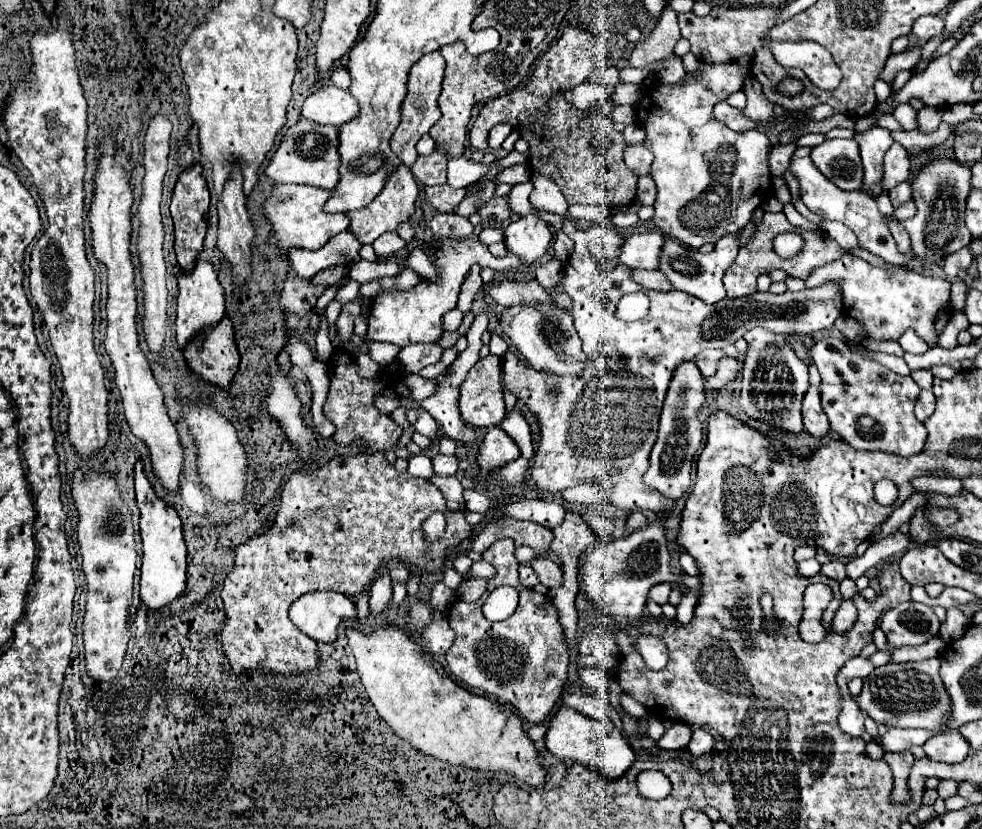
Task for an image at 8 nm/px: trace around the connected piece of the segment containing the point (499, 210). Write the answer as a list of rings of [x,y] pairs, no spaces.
[[[493,197],[491,201],[485,201],[477,213],[481,215],[483,221],[487,223],[501,223],[501,221],[507,221],[507,219],[513,219],[513,211],[509,207],[509,199],[507,197]]]

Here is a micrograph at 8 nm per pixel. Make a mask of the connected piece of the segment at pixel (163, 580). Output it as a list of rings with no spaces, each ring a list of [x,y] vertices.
[[[143,465],[135,467],[135,495],[137,507],[141,511],[139,529],[143,541],[143,561],[141,561],[141,601],[149,611],[157,611],[171,601],[175,601],[185,591],[187,581],[187,547],[183,541],[181,519],[173,507],[169,507],[163,499],[159,499],[149,485]]]

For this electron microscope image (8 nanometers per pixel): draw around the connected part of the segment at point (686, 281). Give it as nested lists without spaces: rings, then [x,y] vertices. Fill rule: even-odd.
[[[735,233],[733,235],[725,235],[723,239],[719,239],[715,249],[709,255],[703,255],[703,253],[699,253],[695,249],[683,247],[681,243],[677,243],[673,239],[667,239],[665,245],[663,245],[663,251],[661,251],[659,269],[669,277],[669,281],[673,283],[675,289],[685,291],[689,295],[695,295],[705,303],[717,303],[717,301],[721,301],[725,297],[723,275],[725,275],[727,267],[733,263],[737,251],[739,251],[739,241],[737,241]]]

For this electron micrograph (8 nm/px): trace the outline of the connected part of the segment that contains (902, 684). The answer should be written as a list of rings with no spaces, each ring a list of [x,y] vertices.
[[[927,659],[919,663],[889,663],[877,667],[867,679],[863,679],[863,691],[857,695],[857,705],[873,721],[885,723],[887,727],[919,727],[937,731],[941,721],[949,715],[949,697],[939,677],[939,659]]]

